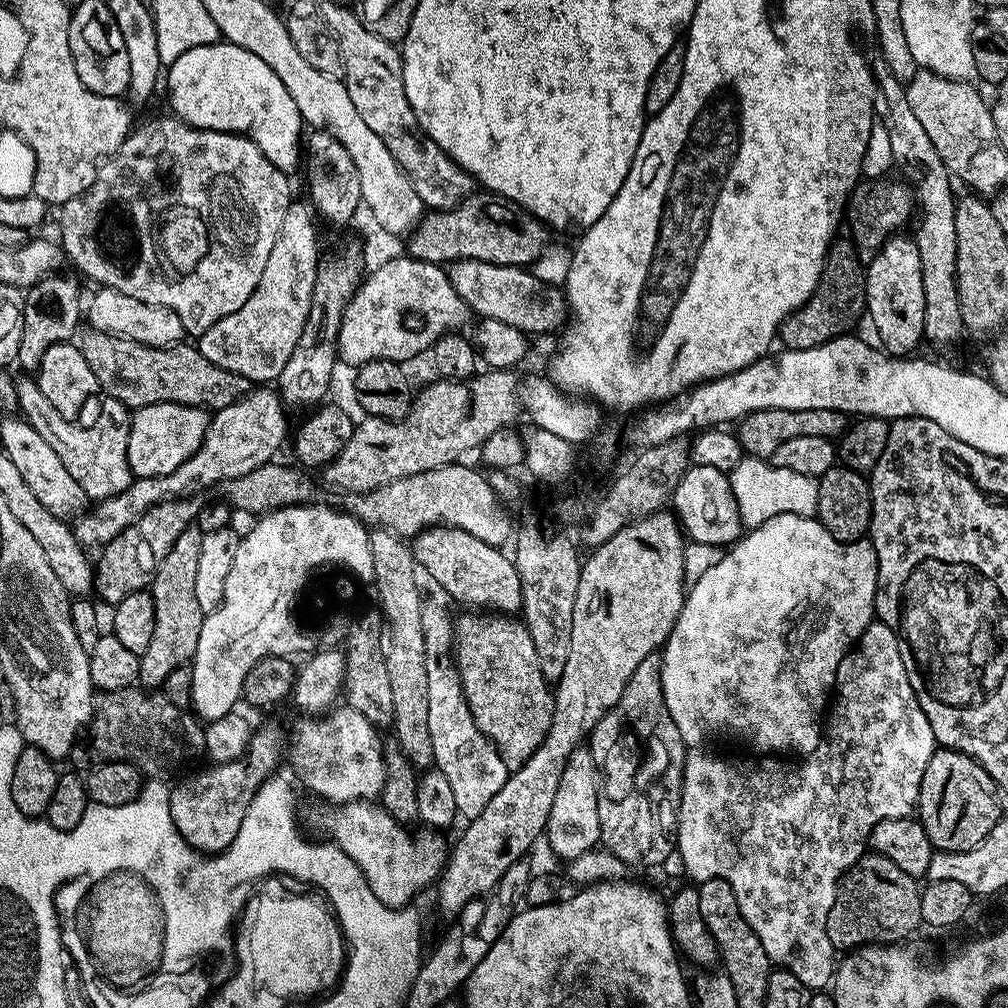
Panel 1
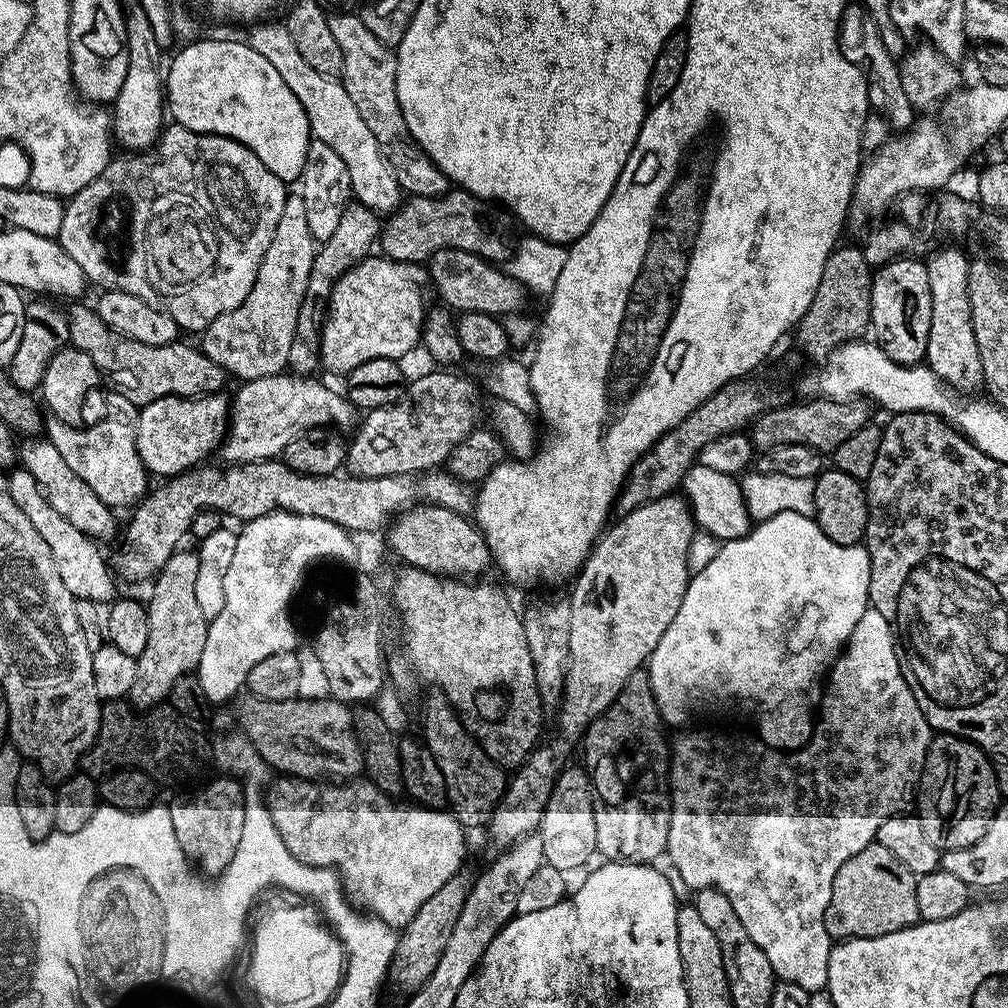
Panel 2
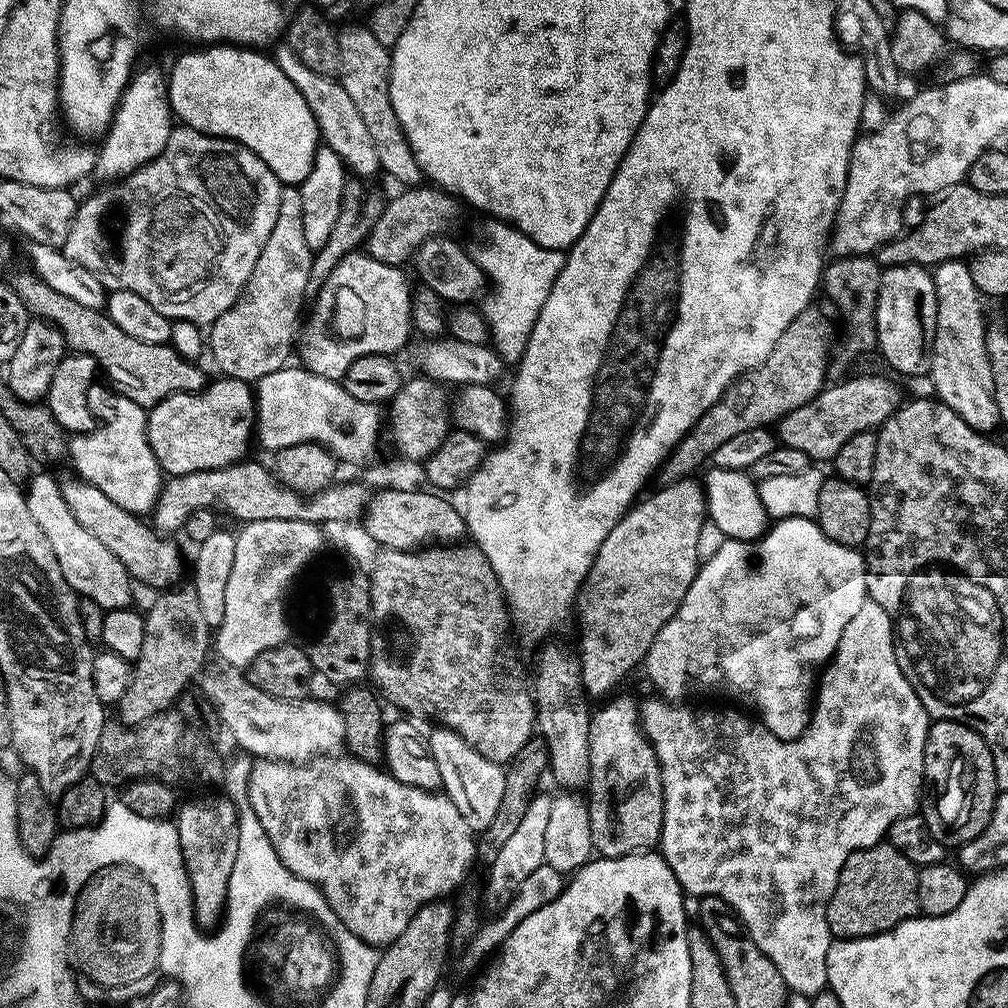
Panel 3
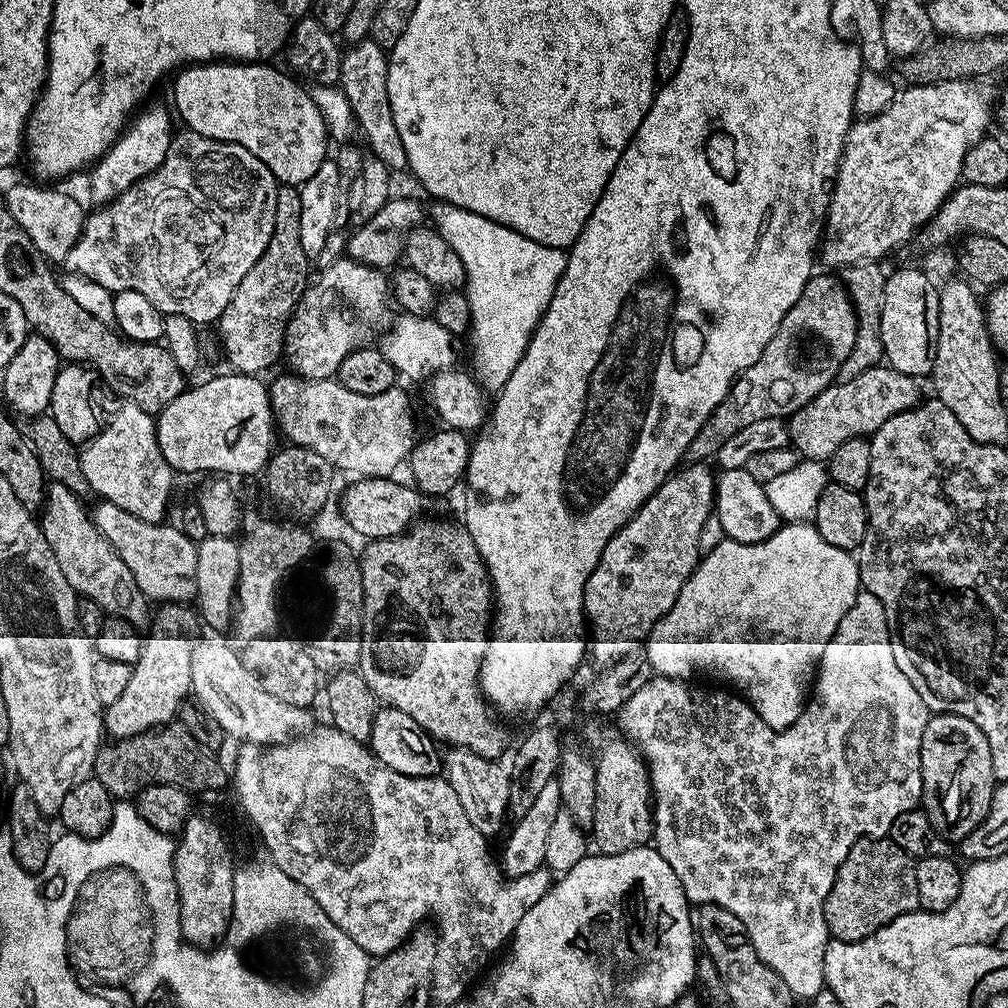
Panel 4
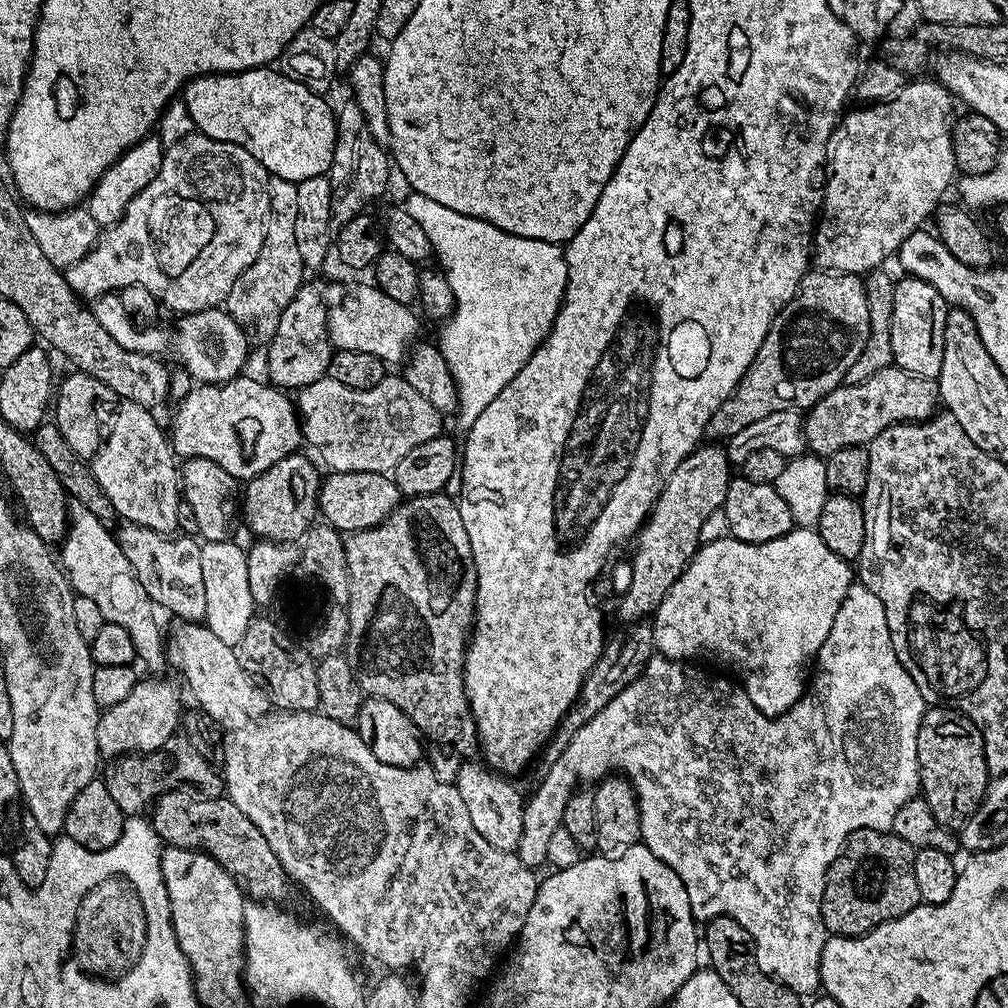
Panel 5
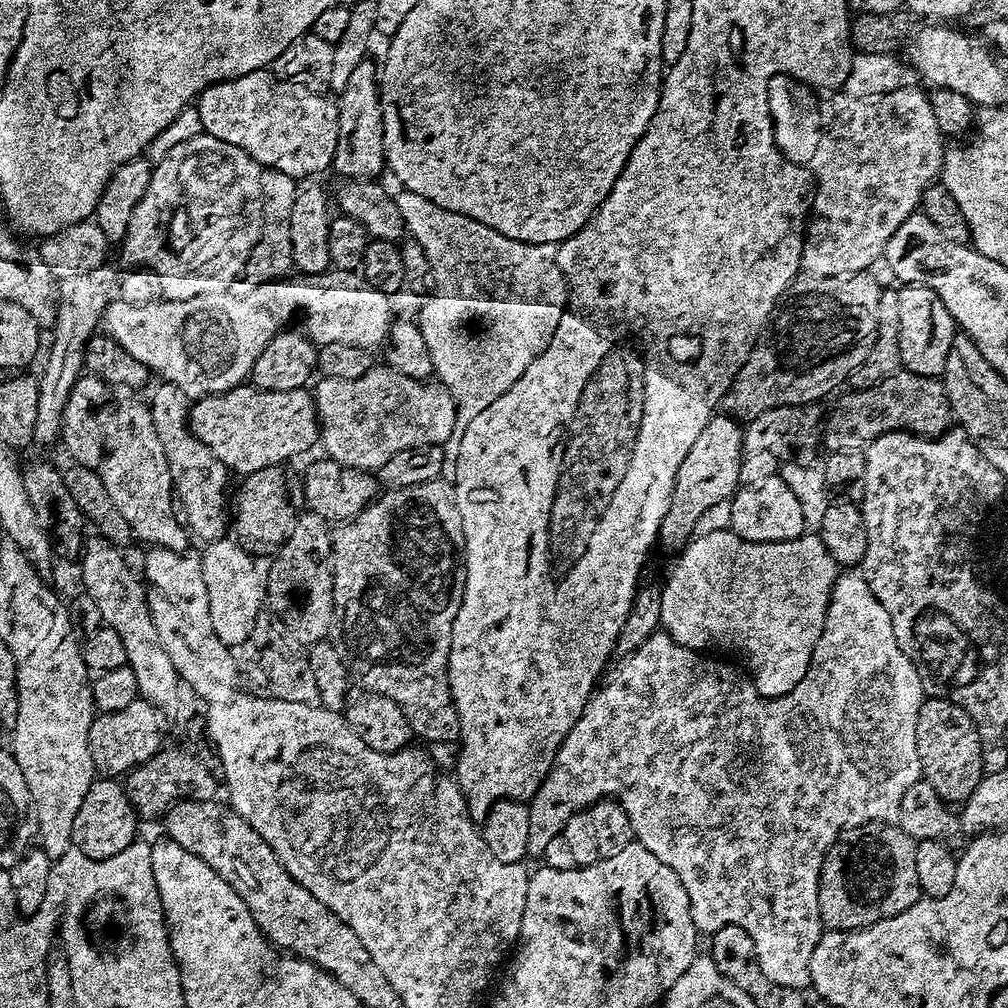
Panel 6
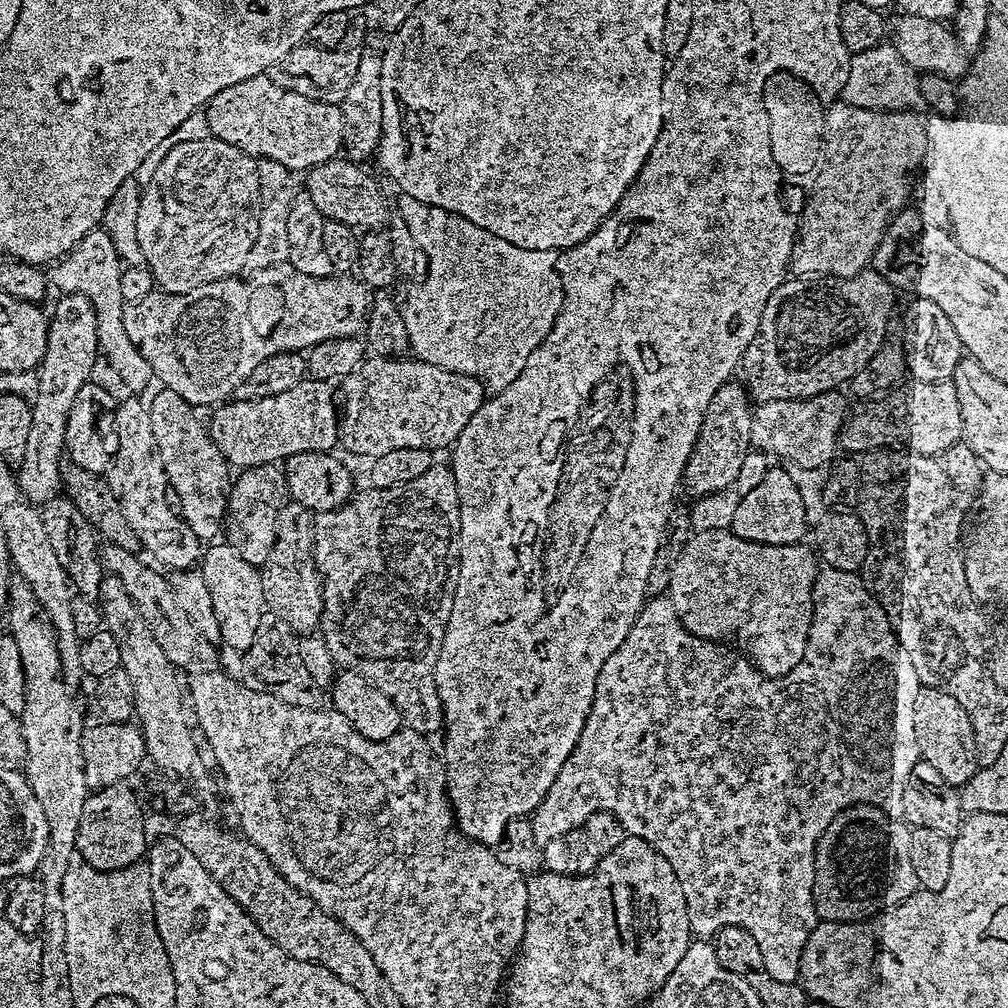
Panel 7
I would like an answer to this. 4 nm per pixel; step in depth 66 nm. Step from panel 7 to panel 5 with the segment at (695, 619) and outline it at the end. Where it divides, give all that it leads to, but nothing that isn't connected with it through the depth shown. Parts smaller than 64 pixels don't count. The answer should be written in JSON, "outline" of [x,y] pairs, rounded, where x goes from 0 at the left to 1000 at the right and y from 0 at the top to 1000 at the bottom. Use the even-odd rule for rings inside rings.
{"outline":[[[787,523],[786,527],[780,529],[779,532],[773,532],[759,540],[741,540],[739,536],[729,534],[695,539],[694,543],[690,545],[688,554],[673,573],[673,577],[669,577],[669,581],[665,581],[661,593],[657,593],[657,597],[651,602],[651,606],[646,612],[645,618],[651,634],[650,646],[656,651],[663,651],[666,655],[676,657],[689,656],[689,651],[711,651],[716,658],[723,659],[734,670],[733,678],[753,706],[765,711],[774,710],[777,706],[784,705],[798,690],[800,676],[804,671],[803,656],[810,652],[815,637],[819,637],[819,629],[823,629],[823,621],[827,621],[827,609],[831,609],[831,601],[835,601],[841,583],[847,577],[846,564],[844,567],[841,563],[844,563],[842,557],[837,556],[834,552],[829,552],[827,546],[823,546],[823,542],[819,542],[819,538],[815,538],[813,528],[805,524]]]}

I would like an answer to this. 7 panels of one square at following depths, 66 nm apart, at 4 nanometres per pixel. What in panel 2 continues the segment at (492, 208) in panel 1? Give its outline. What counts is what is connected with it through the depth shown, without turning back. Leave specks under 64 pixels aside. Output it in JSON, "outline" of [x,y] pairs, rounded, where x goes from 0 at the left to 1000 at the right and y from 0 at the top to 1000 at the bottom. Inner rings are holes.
{"outline":[[[448,188],[442,196],[435,194],[410,194],[402,197],[392,210],[384,215],[381,231],[375,234],[380,253],[386,258],[420,263],[430,252],[439,246],[453,246],[469,250],[479,258],[496,260],[505,253],[504,230],[483,198],[476,198],[459,188]]]}

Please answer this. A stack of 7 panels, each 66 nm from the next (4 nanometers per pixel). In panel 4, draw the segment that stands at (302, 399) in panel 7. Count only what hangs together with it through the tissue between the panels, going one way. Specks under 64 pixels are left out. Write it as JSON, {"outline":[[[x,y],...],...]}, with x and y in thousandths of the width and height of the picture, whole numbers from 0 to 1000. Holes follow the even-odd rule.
{"outline":[[[229,371],[214,373],[211,377],[202,377],[195,385],[180,387],[177,395],[159,406],[154,414],[157,442],[167,461],[176,469],[208,468],[204,470],[225,470],[232,472],[250,472],[265,461],[272,447],[270,425],[272,429],[272,410],[264,381],[250,371]]]}

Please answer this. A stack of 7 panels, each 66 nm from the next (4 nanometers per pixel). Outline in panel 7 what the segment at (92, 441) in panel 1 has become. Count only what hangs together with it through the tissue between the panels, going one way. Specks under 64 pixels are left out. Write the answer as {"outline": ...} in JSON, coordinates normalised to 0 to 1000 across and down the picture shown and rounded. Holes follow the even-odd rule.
{"outline":[[[139,395],[127,396],[131,397],[120,396],[115,406],[113,429],[115,425],[117,443],[109,464],[111,485],[140,545],[143,543],[157,559],[164,560],[167,565],[193,564],[200,556],[200,537],[176,508],[165,502],[168,479],[157,442],[154,441],[153,431],[150,430],[148,406]]]}

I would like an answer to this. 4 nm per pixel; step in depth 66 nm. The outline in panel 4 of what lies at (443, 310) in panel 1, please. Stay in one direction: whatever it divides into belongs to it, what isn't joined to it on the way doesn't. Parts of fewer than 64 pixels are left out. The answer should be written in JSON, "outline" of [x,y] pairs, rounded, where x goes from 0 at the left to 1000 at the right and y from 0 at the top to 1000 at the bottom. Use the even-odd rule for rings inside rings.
{"outline":[[[334,256],[332,260],[316,267],[317,275],[311,277],[303,286],[290,314],[282,324],[281,352],[286,353],[286,361],[291,370],[300,377],[328,377],[333,372],[339,355],[354,344],[357,333],[357,317],[369,317],[381,306],[381,293],[387,290],[387,278],[376,266],[356,262],[353,258]]]}

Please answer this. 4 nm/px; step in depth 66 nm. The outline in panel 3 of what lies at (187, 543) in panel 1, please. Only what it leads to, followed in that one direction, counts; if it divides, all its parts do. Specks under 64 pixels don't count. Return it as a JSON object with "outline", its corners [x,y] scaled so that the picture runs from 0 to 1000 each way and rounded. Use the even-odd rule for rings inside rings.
{"outline":[[[179,582],[160,586],[147,607],[142,608],[141,649],[133,657],[131,676],[125,681],[125,688],[121,688],[117,699],[120,718],[143,718],[150,710],[168,705],[179,688],[188,682],[187,674],[190,667],[197,665],[206,643],[208,647],[208,620],[200,613],[194,588],[189,582]]]}

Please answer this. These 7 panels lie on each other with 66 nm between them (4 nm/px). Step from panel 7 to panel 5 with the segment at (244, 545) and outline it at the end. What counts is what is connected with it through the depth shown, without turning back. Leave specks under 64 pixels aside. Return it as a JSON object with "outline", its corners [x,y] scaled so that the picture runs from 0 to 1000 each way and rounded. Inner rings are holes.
{"outline":[[[291,450],[283,456],[272,458],[268,466],[245,477],[243,484],[246,485],[242,488],[240,510],[242,506],[242,516],[251,528],[251,533],[258,536],[294,538],[311,523],[315,512],[319,468],[298,451]]]}

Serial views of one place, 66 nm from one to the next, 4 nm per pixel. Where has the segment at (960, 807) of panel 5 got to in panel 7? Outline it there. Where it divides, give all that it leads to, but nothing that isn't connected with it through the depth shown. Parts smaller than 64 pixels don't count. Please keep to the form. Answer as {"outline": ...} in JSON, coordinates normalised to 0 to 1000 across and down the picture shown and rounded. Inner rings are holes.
{"outline":[[[933,681],[925,682],[929,683],[914,682],[911,692],[907,696],[907,732],[911,736],[913,753],[923,756],[923,760],[938,776],[954,780],[958,776],[962,776],[962,772],[966,772],[966,768],[970,765],[966,720],[962,720],[962,708],[958,708],[958,704],[954,704],[954,696],[950,696],[950,692],[946,692],[943,686],[938,685]]]}

